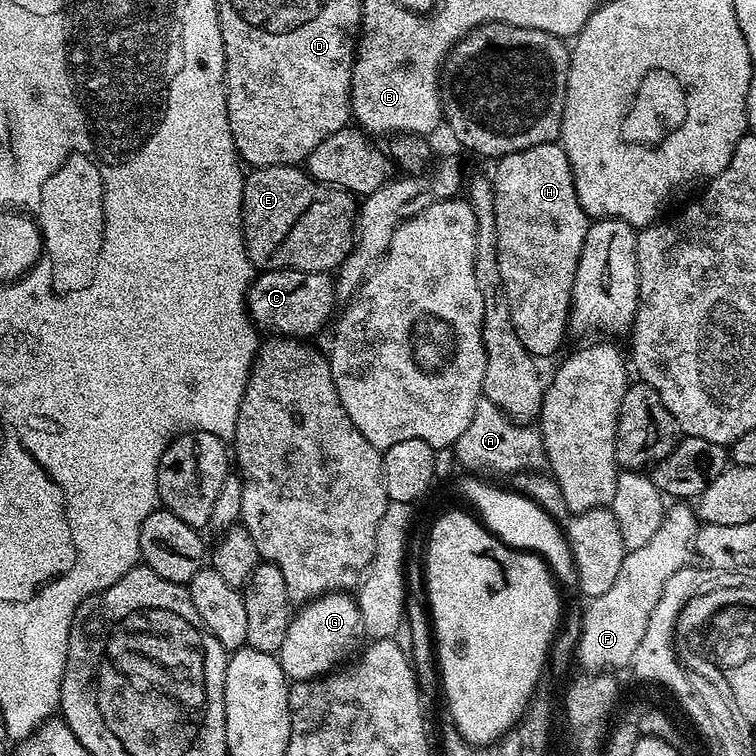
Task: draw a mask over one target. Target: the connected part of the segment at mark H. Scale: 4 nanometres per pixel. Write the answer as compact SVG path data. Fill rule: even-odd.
M546 143L530 146L530 150L518 150L514 154L506 154L499 157L495 161L496 173L491 173L492 189L494 190L494 222L496 223L496 257L498 258L498 266L500 267L500 287L504 294L504 299L508 301L508 309L510 310L510 318L514 322L514 330L518 334L518 338L522 342L522 346L526 346L526 350L534 358L540 356L552 356L560 348L560 343L564 340L564 335L569 335L568 326L568 309L572 306L572 291L574 290L574 274L578 270L578 258L584 249L586 242L586 234L588 233L588 225L590 217L582 210L582 206L578 202L578 194L574 186L574 178L572 177L572 167L566 158L563 147L559 143Z

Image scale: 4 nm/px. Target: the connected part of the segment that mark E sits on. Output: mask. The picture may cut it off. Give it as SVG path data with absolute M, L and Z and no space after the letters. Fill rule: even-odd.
M295 164L253 167L244 177L244 244L252 244L248 257L257 269L293 268L303 272L339 269L352 250L357 215L353 193L321 184ZM276 240L284 240L284 248L276 248Z

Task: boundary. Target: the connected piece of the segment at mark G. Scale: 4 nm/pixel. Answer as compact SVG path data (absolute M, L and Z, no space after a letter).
M328 593L303 605L287 628L278 653L285 676L291 681L315 679L349 659L363 631L360 608L347 593Z

